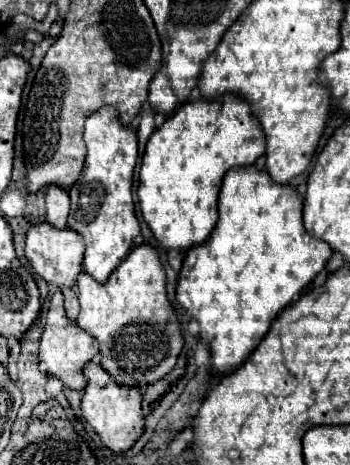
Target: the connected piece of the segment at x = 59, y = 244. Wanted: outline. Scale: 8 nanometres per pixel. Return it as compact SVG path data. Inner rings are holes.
M36 223L28 229L26 235L26 259L34 267L34 271L52 287L58 287L64 293L64 307L68 313L68 319L76 321L80 303L78 303L78 289L76 289L76 277L82 271L82 257L84 257L84 239L80 233L76 233L70 227L58 229L50 223Z

